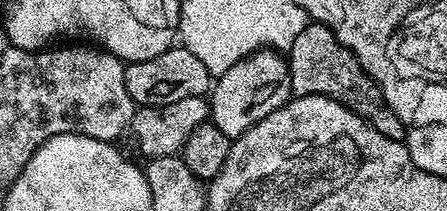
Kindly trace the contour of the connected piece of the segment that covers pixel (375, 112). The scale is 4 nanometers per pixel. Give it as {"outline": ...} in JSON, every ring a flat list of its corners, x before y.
{"outline":[[307,23,304,31,296,35,296,43,288,51,290,62,290,91,294,97,320,95,331,97,336,103,348,107,356,115,360,115,380,135,388,135,388,139,402,141,406,135,406,124,392,111,392,107,384,99,380,87,366,74,364,67,356,59,356,55,340,39,336,39,327,25]]}

